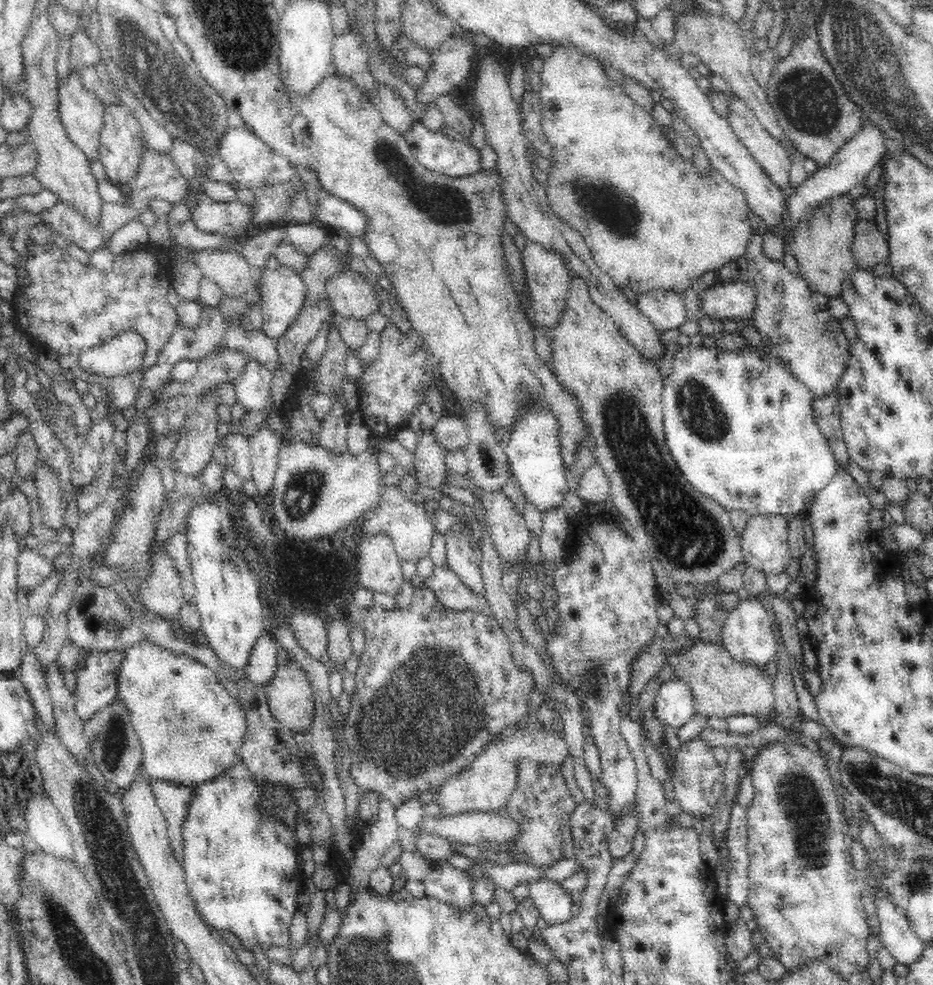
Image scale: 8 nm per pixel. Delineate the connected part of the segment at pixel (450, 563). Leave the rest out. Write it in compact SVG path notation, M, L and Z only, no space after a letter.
M450 532L443 536L446 541L447 566L471 592L485 598L486 590L482 581L481 563L477 553L470 547L467 534Z

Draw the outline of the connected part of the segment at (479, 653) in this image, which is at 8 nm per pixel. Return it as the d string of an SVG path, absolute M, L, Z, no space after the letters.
M418 587L414 592L414 599L410 607L405 609L384 609L372 608L362 610L354 604L347 607L347 619L352 628L362 629L365 637L365 649L361 657L359 667L356 670L356 686L351 696L351 707L344 716L343 728L344 737L349 746L348 756L350 757L350 776L358 788L362 790L376 790L378 794L386 794L384 798L392 807L401 808L402 802L410 798L418 799L418 792L434 792L433 796L441 791L441 786L451 776L466 770L473 763L473 760L485 750L490 743L500 739L498 734L505 736L513 724L518 724L528 713L528 698L535 687L533 676L530 672L521 671L511 658L511 646L508 637L498 625L495 617L485 613L472 612L472 610L455 611L446 608L432 589Z

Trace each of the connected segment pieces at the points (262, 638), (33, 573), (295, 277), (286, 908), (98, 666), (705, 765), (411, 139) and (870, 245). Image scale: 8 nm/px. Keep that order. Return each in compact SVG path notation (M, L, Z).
M268 633L260 635L257 643L254 644L253 656L247 668L247 677L255 685L264 687L273 677L278 664L278 647L272 635Z
M26 546L17 558L17 587L32 591L44 583L53 570L52 563L41 556L37 549Z
M272 254L264 268L264 278L262 278L261 284L262 331L270 338L276 340L280 338L288 330L288 327L292 327L298 315L301 315L301 310L305 306L306 295L307 288L299 272L284 266Z
M238 760L217 777L195 787L182 827L184 882L199 918L214 933L230 932L240 940L242 948L248 950L263 945L283 950L291 942L289 928L306 877L299 871L301 846L295 833L282 826L278 819L258 814L258 784L250 769Z
M124 650L88 652L83 667L74 672L77 679L73 700L84 721L117 702L117 678L124 659Z
M694 737L680 746L674 760L673 792L675 802L680 804L684 812L693 815L696 818L710 816L714 811L716 802L724 792L724 769L716 762L713 748L701 737Z
M420 120L412 124L403 135L413 149L417 161L434 172L462 178L480 171L480 150L470 145L470 142L461 140L461 137L452 139L440 130L432 132Z
M862 219L856 225L857 236L853 242L853 252L857 254L860 268L871 269L877 264L884 263L890 268L889 244L874 221Z

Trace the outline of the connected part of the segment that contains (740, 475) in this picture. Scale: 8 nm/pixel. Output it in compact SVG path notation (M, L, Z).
M690 344L679 347L673 358L671 374L665 377L665 389L662 395L665 439L678 469L684 473L686 481L689 481L696 491L711 497L728 511L741 511L750 517L753 515L782 515L790 520L794 516L805 513L816 494L830 484L831 478L839 468L829 441L817 425L813 409L813 402L816 400L814 393L802 381L796 380L782 360L771 355L770 348L765 345L763 350L758 350L748 344L740 350L728 351L720 350L718 347L706 348L702 345L695 347Z

